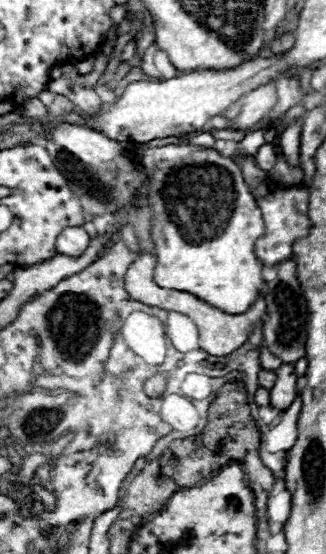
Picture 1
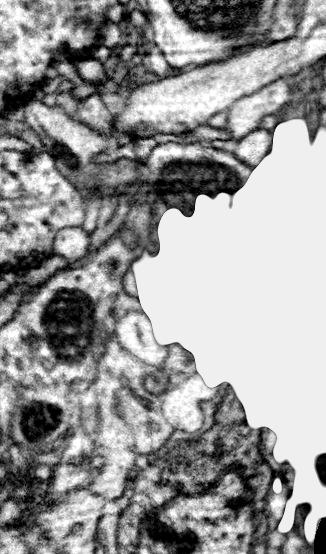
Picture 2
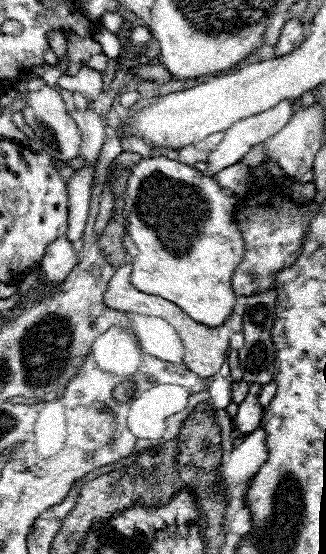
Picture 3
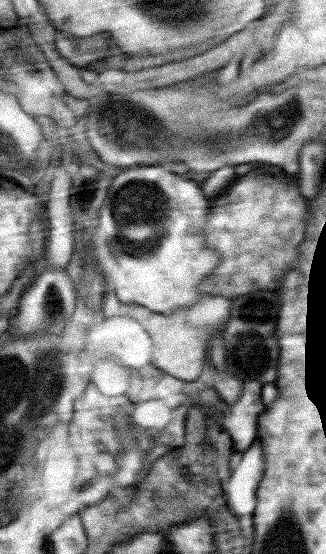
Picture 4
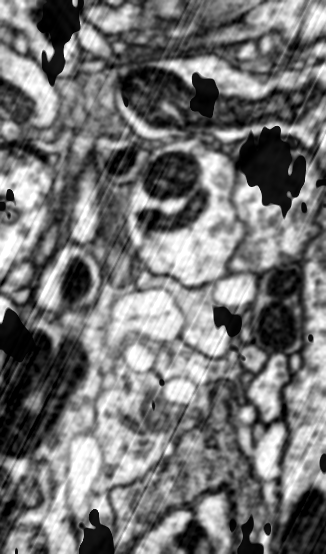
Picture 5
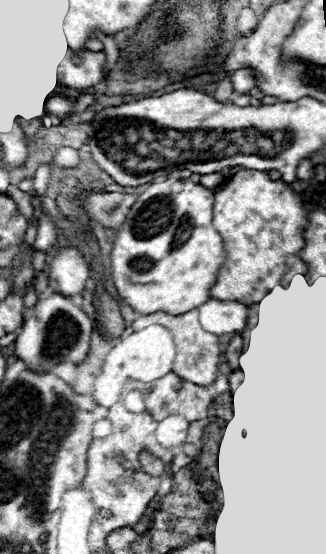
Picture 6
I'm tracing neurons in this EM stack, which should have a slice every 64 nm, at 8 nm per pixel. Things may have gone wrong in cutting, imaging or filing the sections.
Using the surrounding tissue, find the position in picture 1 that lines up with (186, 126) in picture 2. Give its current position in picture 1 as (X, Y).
(189, 125)

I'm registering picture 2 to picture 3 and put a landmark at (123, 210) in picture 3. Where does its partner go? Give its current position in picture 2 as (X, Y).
(143, 200)

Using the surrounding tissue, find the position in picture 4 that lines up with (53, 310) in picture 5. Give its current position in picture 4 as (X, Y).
(31, 338)

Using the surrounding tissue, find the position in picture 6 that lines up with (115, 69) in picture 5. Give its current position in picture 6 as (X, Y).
(88, 119)

